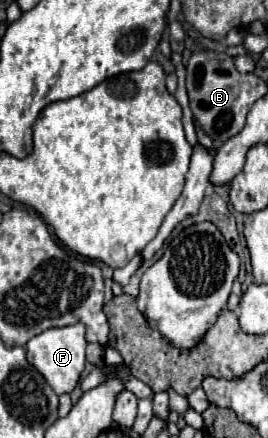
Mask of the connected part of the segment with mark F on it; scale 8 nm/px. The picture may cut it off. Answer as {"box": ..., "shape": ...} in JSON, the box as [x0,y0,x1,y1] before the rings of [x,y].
{"box":[25,322,87,396],"shape":[[[77,322],[77,324],[65,326],[65,328],[45,330],[43,334],[31,338],[25,349],[27,361],[37,368],[37,372],[41,372],[41,376],[45,376],[45,380],[53,388],[53,392],[57,392],[61,396],[61,394],[73,392],[73,388],[79,384],[79,376],[85,368],[85,346],[87,346],[85,326],[81,322]]]}

